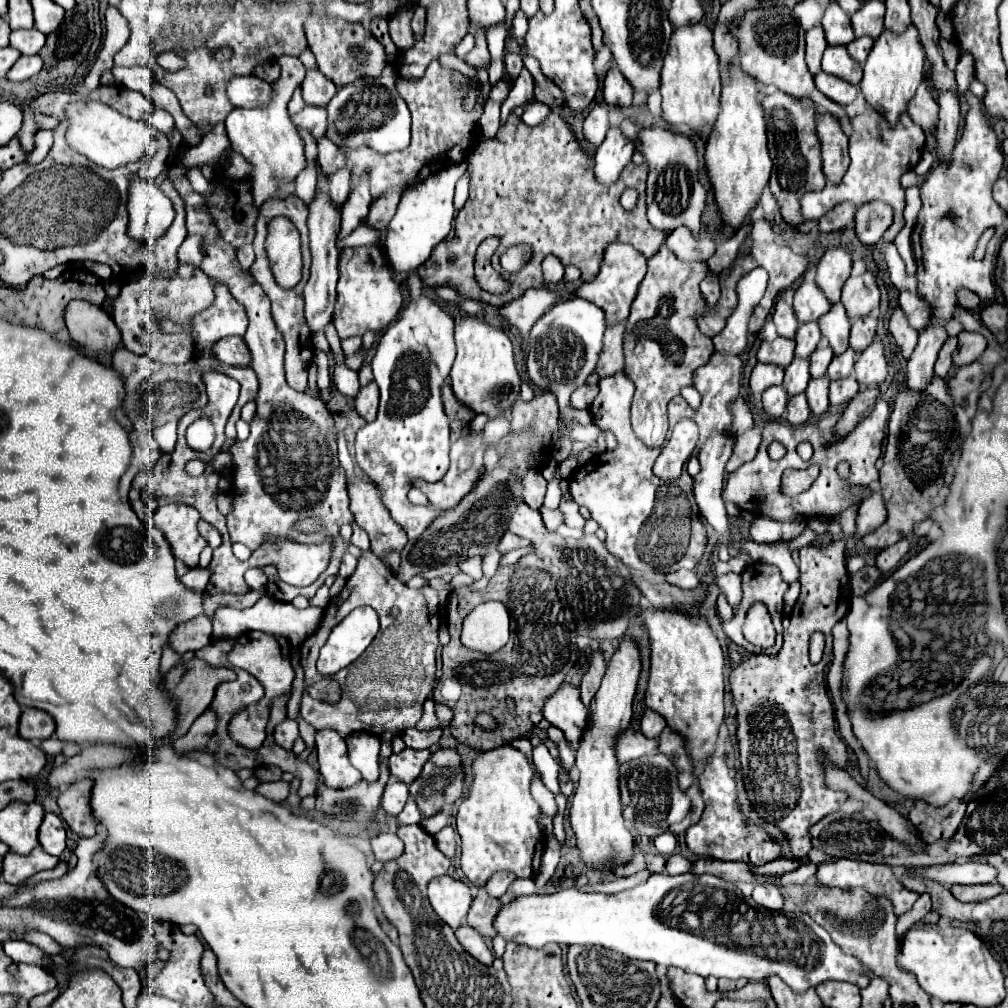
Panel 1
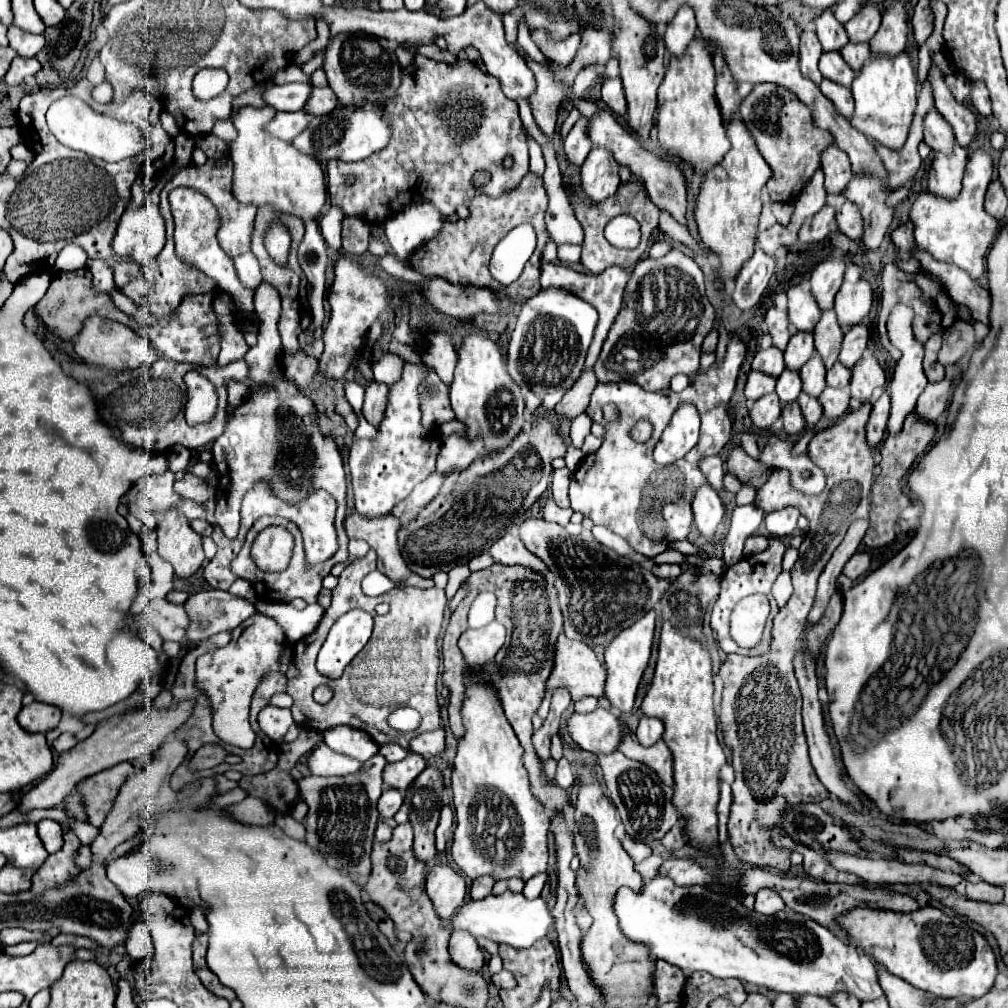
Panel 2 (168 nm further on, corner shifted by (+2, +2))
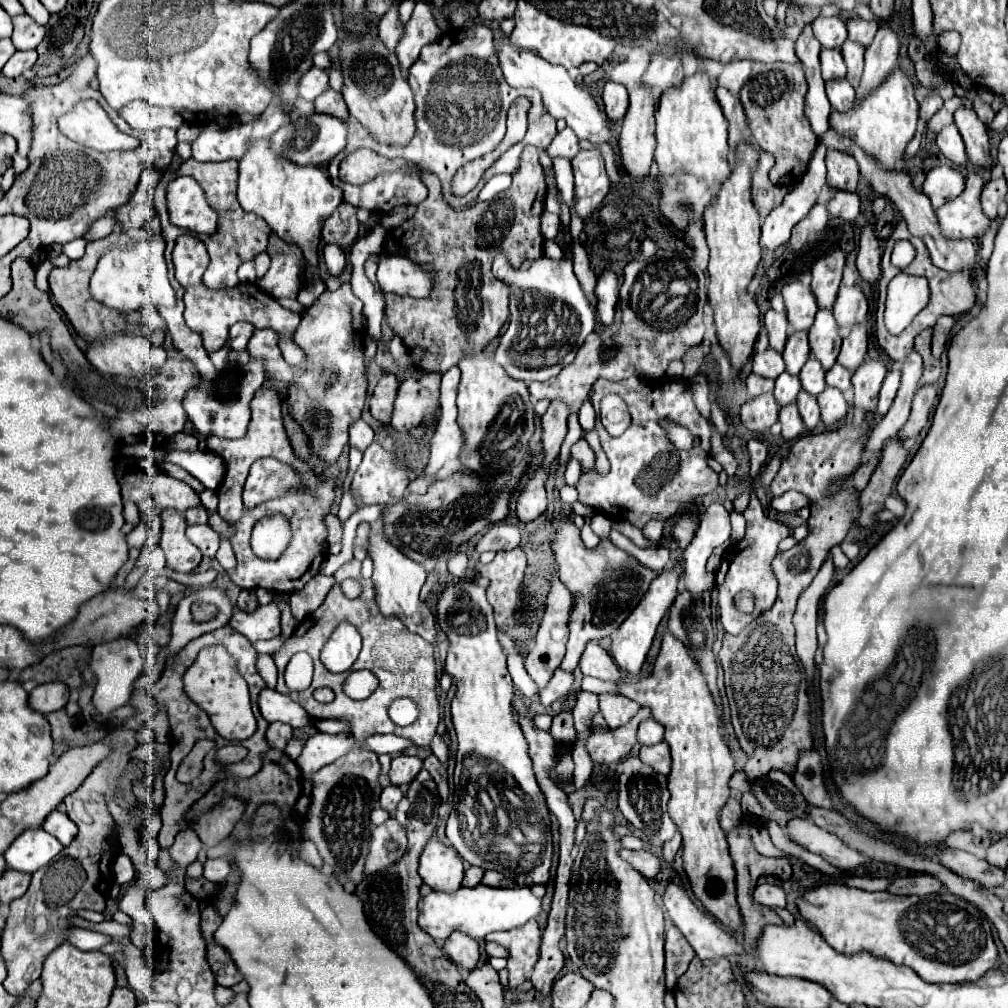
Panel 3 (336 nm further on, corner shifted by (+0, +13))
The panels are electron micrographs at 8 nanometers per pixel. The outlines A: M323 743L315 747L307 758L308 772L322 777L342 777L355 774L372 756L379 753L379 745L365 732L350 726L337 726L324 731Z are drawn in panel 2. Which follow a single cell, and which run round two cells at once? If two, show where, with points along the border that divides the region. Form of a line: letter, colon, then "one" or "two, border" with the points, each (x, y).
A: two, border (323, 743), (326, 743), (340, 753), (354, 757), (362, 765)

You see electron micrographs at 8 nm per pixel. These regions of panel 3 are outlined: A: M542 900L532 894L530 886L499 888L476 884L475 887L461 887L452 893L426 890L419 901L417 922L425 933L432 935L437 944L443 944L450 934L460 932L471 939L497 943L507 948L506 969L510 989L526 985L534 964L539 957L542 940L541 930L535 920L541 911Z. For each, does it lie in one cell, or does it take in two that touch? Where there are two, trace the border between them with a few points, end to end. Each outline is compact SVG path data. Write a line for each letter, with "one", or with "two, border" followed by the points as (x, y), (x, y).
A: two, border (534, 919), (530, 918), (519, 926), (508, 930), (489, 932), (484, 937)

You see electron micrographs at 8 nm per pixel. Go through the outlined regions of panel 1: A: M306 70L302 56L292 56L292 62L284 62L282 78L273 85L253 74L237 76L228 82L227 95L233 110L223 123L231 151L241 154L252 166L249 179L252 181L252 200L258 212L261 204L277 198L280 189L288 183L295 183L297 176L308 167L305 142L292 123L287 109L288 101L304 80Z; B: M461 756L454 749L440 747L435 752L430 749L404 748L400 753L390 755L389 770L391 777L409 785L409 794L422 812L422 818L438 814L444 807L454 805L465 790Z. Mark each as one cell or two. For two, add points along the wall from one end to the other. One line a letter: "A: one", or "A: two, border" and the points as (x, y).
A: two, border (273, 85), (272, 97), (266, 104), (233, 107)
B: two, border (431, 752), (421, 767), (419, 774), (409, 785)

